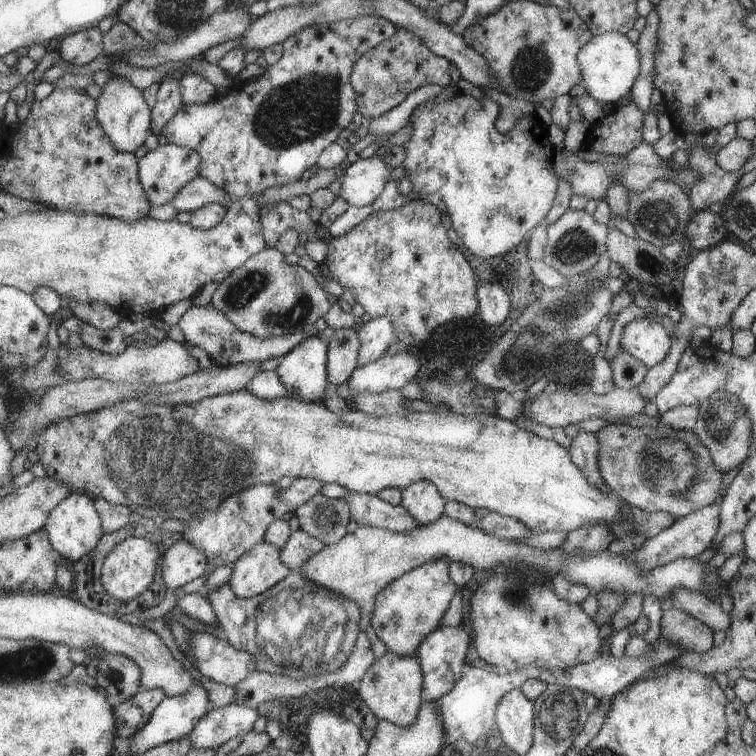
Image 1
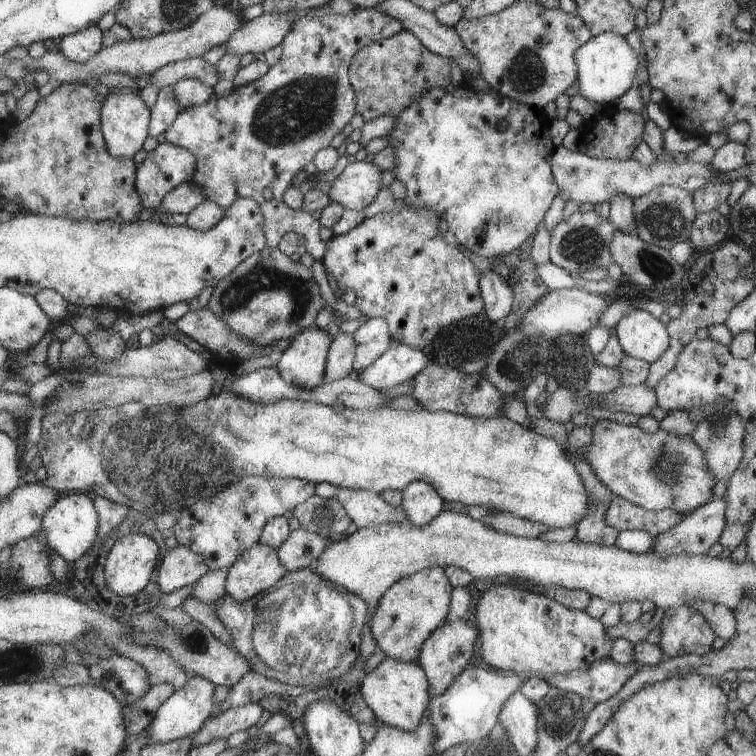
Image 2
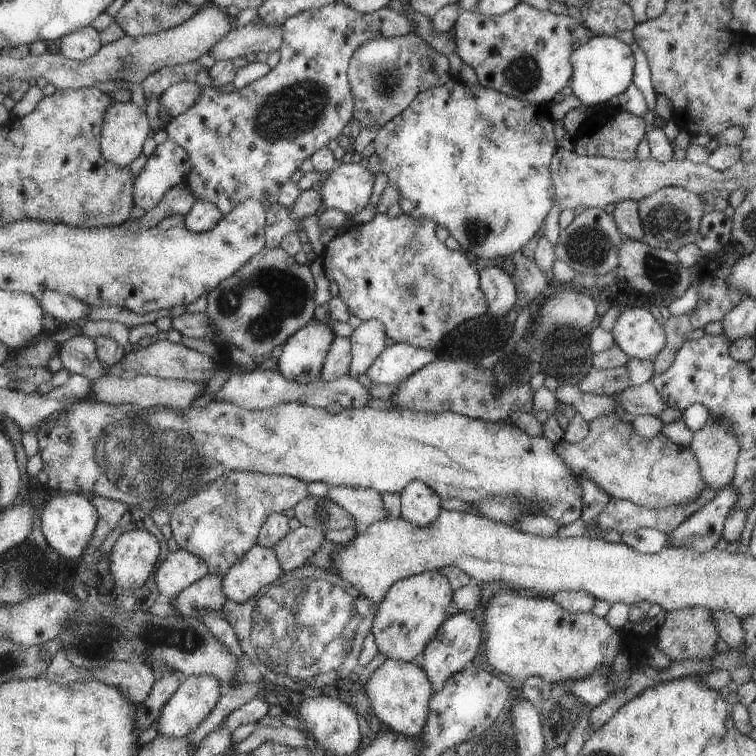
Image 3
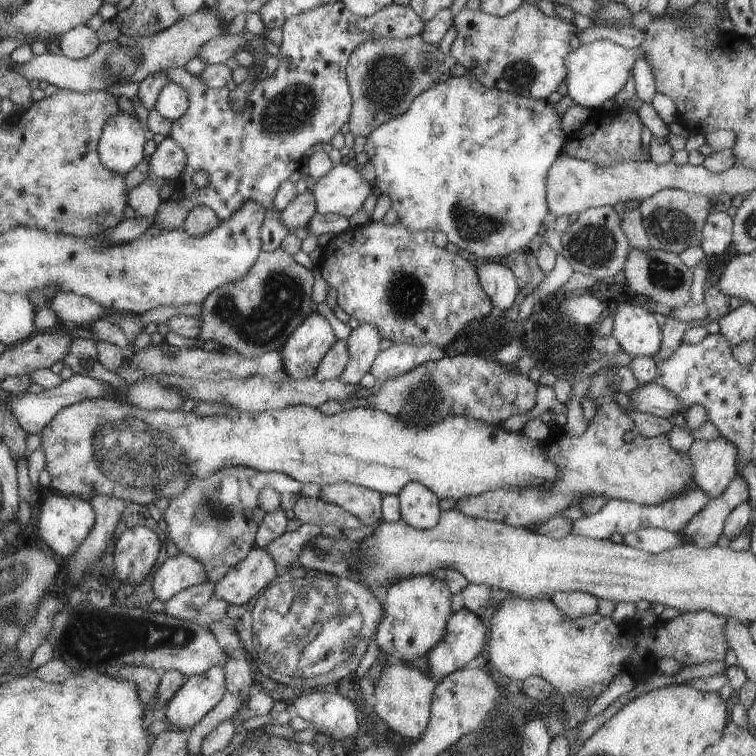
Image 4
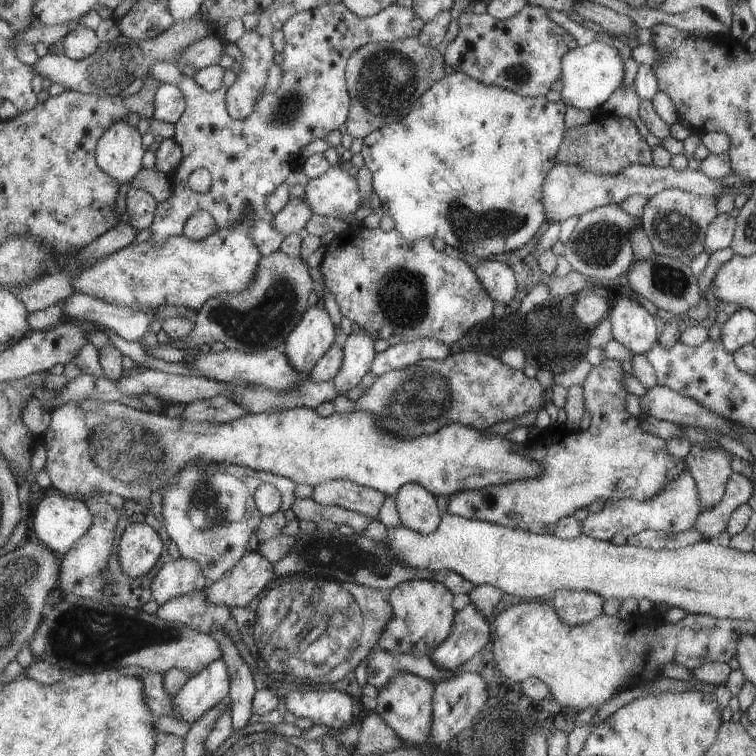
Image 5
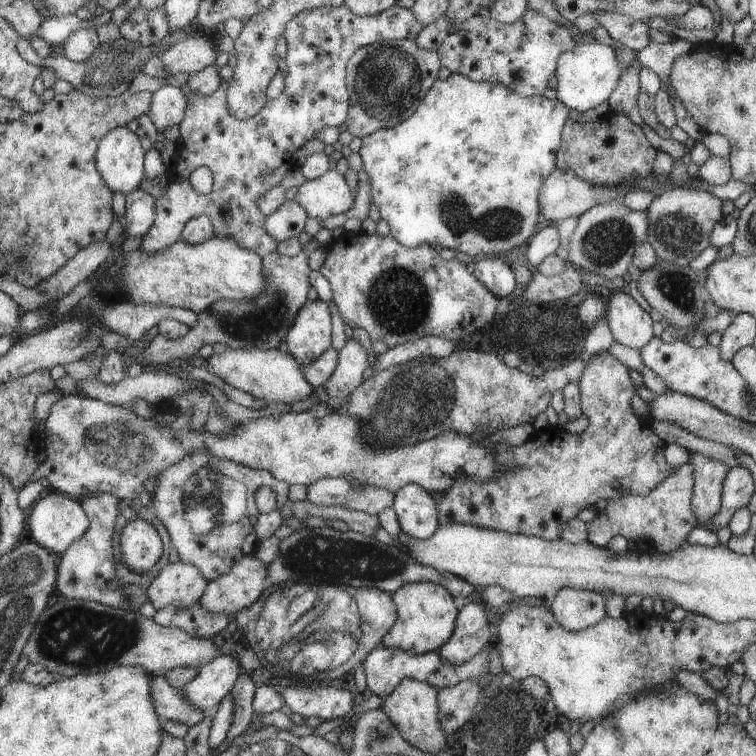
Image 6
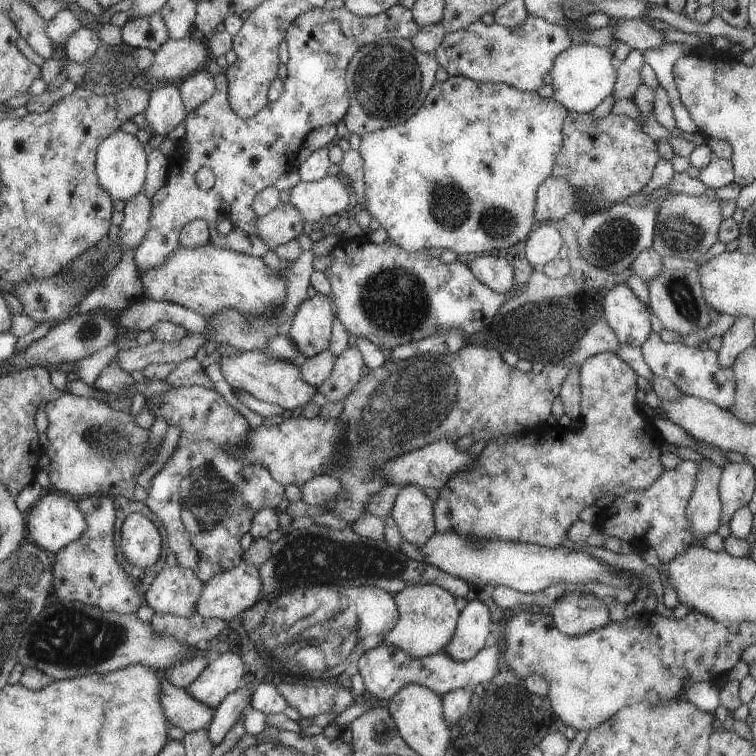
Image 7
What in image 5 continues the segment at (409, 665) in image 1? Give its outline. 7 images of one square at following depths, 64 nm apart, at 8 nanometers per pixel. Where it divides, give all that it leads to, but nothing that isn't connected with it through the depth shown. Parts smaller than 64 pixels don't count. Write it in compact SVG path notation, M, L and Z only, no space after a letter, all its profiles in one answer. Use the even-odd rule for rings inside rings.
M395 672L385 688L377 690L376 704L373 709L385 724L411 746L425 746L430 738L433 725L433 698L435 683L409 672Z

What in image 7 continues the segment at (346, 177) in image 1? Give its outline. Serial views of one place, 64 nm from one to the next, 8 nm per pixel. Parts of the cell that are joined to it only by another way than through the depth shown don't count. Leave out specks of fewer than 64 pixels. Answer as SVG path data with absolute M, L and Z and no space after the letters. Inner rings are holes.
M323 176L317 182L300 181L290 189L288 203L301 214L303 223L325 221L347 206L347 192L333 176Z

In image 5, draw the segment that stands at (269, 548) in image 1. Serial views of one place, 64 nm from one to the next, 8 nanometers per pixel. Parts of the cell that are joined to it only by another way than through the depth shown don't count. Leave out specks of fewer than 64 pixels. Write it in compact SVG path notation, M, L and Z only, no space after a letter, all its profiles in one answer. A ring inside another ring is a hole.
M254 548L218 581L205 587L209 604L225 604L228 609L244 607L265 591L274 576L274 564L263 558Z

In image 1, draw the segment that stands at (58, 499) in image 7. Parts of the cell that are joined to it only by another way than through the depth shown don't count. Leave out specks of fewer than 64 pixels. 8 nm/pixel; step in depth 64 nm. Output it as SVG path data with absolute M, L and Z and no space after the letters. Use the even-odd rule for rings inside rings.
M70 491L51 510L42 528L45 529L47 540L52 549L59 553L64 560L69 560L71 563L78 561L79 558L89 553L101 540L103 533L101 516L94 506L93 497L85 493L79 493L78 491Z

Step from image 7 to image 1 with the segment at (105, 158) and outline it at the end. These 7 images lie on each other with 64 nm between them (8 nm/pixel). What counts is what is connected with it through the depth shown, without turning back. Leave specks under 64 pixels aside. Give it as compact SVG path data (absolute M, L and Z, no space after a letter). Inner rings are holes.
M111 74L108 81L101 86L101 93L96 98L95 118L105 132L107 138L114 144L115 150L134 152L143 144L149 132L149 108L141 98L141 90L134 87L125 77Z

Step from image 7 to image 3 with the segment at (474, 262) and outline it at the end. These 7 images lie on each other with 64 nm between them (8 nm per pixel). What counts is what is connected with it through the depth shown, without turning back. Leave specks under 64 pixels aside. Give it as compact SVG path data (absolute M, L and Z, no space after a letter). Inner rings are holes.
M486 266L483 270L479 270L479 286L486 295L489 307L487 312L491 312L493 316L507 314L515 302L517 292L511 277L505 270L493 266Z

